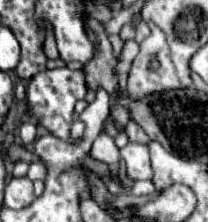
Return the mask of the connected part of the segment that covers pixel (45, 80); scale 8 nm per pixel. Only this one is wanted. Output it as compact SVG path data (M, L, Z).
M53 69L53 71L41 71L37 73L29 87L27 87L27 107L31 117L45 127L51 135L67 141L67 143L79 143L81 139L71 137L71 125L73 125L73 113L75 113L75 103L79 99L85 99L87 95L87 83L85 83L85 73L83 69Z

